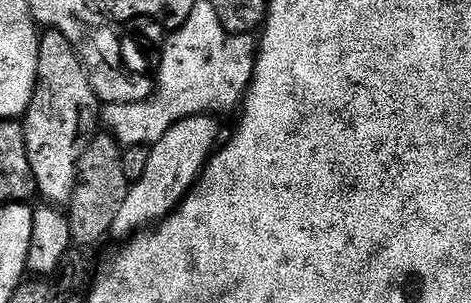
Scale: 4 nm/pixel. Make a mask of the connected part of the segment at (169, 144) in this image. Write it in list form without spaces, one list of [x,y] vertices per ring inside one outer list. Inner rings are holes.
[[[213,115],[186,116],[178,120],[160,138],[160,142],[149,145],[148,167],[139,180],[133,181],[120,212],[116,215],[113,235],[129,237],[131,234],[149,229],[159,220],[165,220],[185,200],[190,189],[198,183],[207,160],[214,155],[218,140],[218,124]]]

